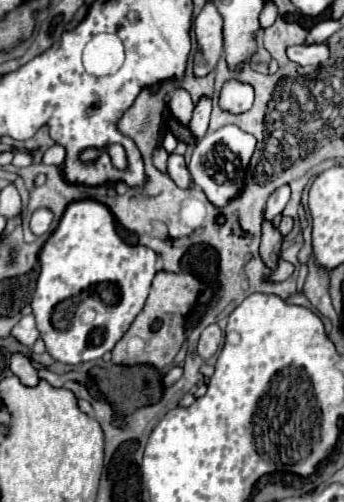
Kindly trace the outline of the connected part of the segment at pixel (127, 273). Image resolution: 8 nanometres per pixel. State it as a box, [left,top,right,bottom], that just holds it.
[31,199,157,365]

